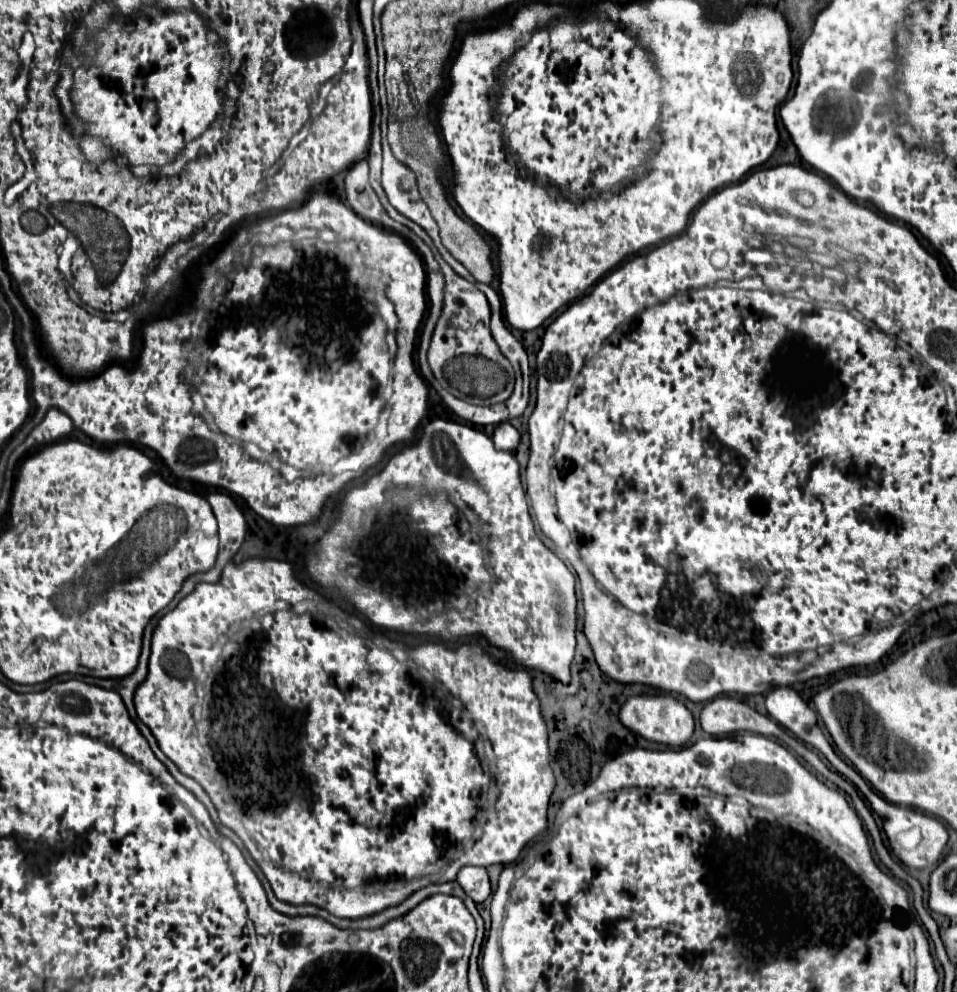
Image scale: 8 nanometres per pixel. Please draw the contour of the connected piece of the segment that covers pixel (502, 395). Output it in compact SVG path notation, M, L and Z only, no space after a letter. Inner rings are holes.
M434 248L432 252L442 268L446 286L442 314L436 322L428 348L430 370L440 382L440 386L456 398L478 406L504 402L514 388L514 370L510 362L502 356L502 352L496 348L496 342L492 342L492 334L488 332L488 300L480 290L476 290L474 284L456 276L456 272L452 272L452 268L442 260L440 252L436 252Z

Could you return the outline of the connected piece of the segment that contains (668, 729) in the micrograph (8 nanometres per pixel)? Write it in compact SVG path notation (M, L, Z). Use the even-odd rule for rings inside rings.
M658 694L658 696L632 696L626 700L626 704L620 708L620 722L634 734L650 740L650 742L658 742L658 744L666 744L666 746L684 746L692 732L694 732L694 718L690 714L690 710L676 700L670 694Z

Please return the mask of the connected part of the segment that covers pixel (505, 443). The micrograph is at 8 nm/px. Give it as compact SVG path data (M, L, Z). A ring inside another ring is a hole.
M502 422L492 432L492 442L494 442L494 446L498 450L514 452L516 446L518 446L518 442L520 442L520 434L518 434L518 430L510 422Z

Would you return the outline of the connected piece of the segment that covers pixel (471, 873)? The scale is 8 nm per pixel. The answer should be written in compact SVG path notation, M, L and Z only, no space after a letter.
M464 866L458 872L458 884L462 886L462 890L476 902L484 902L490 896L490 880L488 880L488 872L486 868L480 866Z

